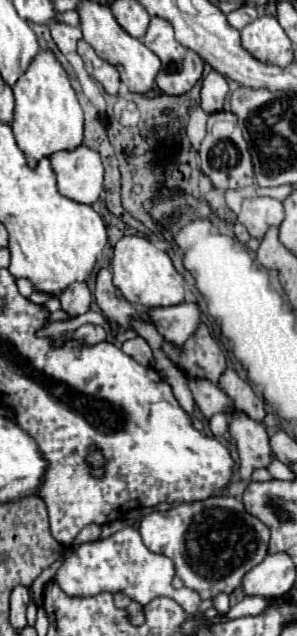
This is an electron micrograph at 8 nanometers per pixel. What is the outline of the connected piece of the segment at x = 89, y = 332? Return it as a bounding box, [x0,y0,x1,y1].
[75,324,107,344]

